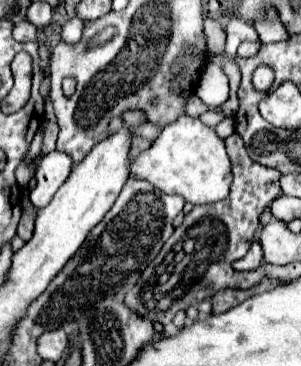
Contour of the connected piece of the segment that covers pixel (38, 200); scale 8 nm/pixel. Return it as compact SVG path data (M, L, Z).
M50 152L42 158L36 170L36 188L30 192L30 200L34 206L46 206L56 190L64 184L64 180L70 176L72 170L72 158L64 152Z

